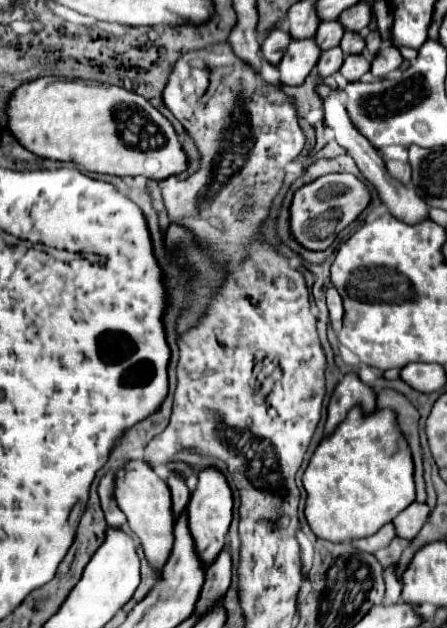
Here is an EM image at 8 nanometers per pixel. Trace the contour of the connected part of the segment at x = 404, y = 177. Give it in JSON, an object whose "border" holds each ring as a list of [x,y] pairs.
{"border":[[[388,160],[388,162],[386,162],[386,168],[388,168],[388,172],[390,172],[394,178],[398,178],[400,182],[404,182],[404,184],[410,182],[410,174],[412,174],[412,170],[410,170],[410,164],[408,164],[408,162]]]}

